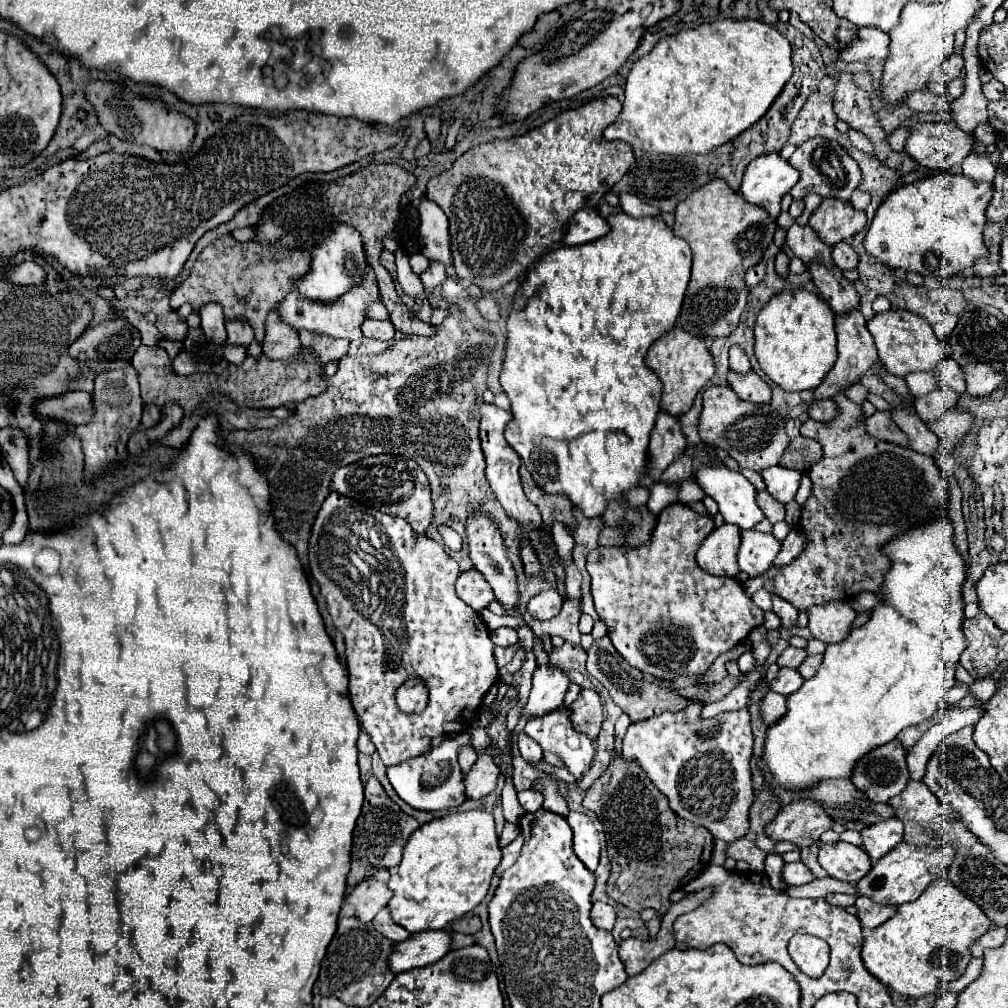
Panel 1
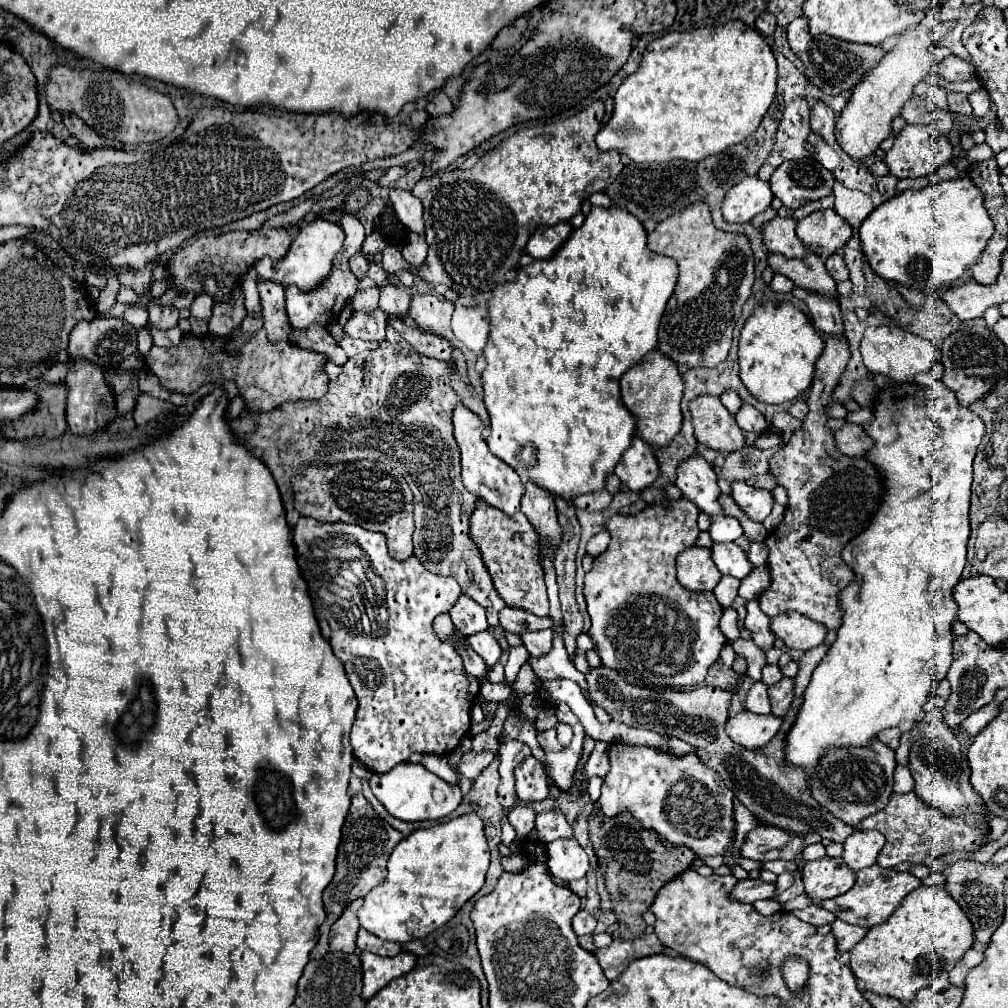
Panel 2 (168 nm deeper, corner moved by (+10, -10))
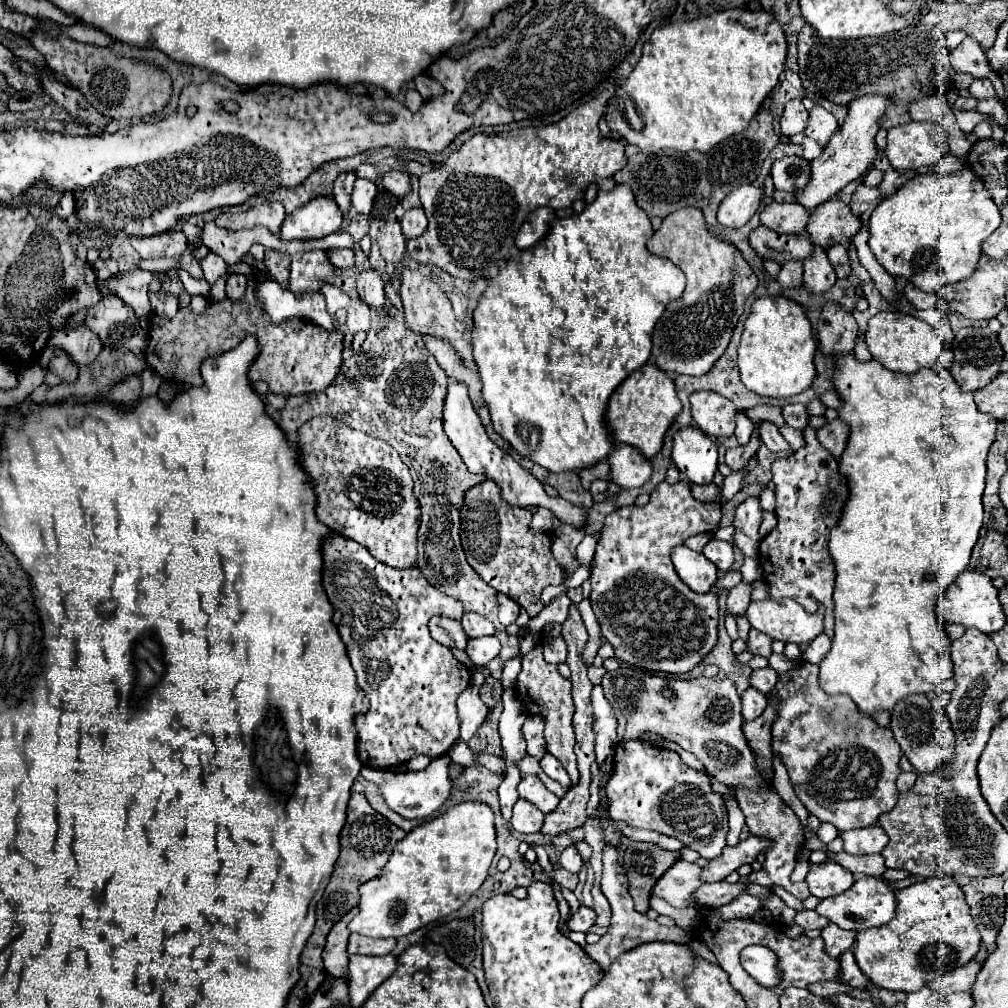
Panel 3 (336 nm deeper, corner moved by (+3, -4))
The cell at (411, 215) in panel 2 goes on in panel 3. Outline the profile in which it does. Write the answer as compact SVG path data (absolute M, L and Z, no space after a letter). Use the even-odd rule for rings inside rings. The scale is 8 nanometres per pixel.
M388 170L382 174L382 184L386 190L390 190L394 196L404 198L410 194L410 176L402 170Z

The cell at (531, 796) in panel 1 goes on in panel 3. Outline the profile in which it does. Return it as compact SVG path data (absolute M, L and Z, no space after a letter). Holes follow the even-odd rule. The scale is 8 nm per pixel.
M518 800L514 804L514 812L510 818L512 830L516 830L520 834L532 834L542 828L542 822L544 822L544 814L540 810L536 810L534 804L530 804L526 800Z

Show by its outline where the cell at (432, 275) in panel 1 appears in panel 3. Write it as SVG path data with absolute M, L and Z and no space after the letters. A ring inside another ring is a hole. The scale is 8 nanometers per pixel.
M422 206L410 208L410 210L402 216L400 224L402 224L402 232L406 234L406 238L416 238L416 236L424 234L424 230L426 230L426 226L428 226L428 220L426 220L426 216L424 216Z

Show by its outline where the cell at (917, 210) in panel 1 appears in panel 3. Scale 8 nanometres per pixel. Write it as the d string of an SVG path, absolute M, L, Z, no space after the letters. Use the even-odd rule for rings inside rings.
M970 168L954 174L918 174L874 208L868 246L890 276L904 276L916 288L934 292L938 286L960 282L976 270L982 242L998 226L1000 210Z

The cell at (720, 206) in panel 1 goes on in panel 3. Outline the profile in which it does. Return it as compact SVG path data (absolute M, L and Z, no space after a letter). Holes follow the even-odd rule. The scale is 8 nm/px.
M680 208L666 216L646 248L650 254L668 258L686 274L684 294L668 304L652 332L652 360L666 374L702 376L724 354L744 310L744 300L754 292L758 280L732 244L716 240L706 230L700 208Z

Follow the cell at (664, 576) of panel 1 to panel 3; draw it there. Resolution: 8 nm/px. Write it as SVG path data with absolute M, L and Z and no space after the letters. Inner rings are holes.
M662 482L646 506L624 506L604 518L590 570L590 602L618 660L652 672L680 674L692 670L714 648L716 594L692 592L678 578L670 552L686 538L712 530L718 522L720 504L694 500L688 482Z

